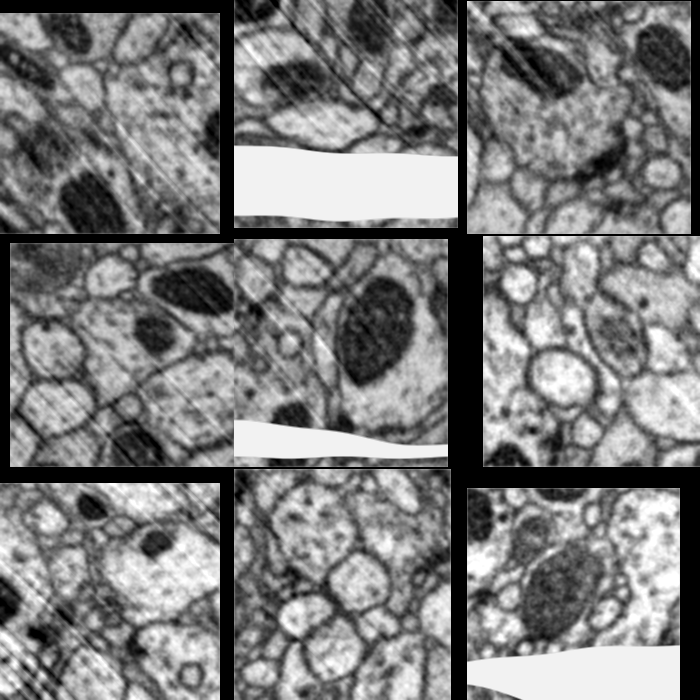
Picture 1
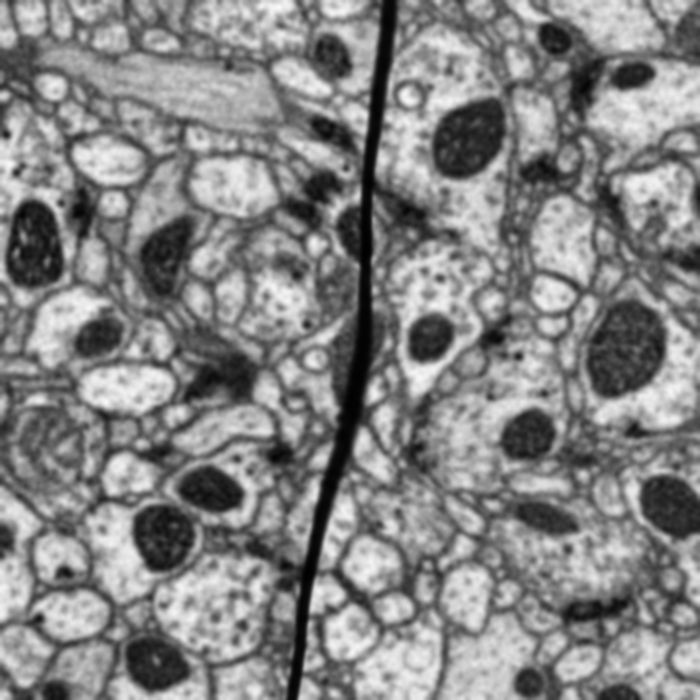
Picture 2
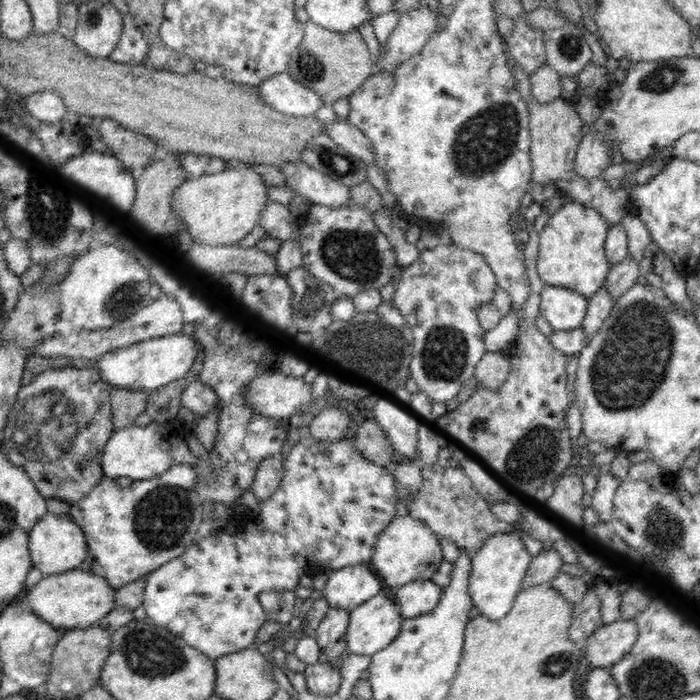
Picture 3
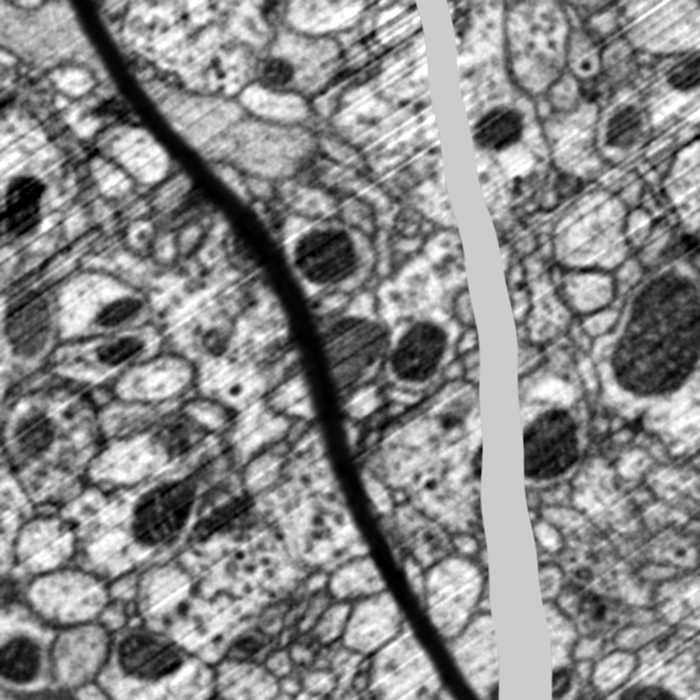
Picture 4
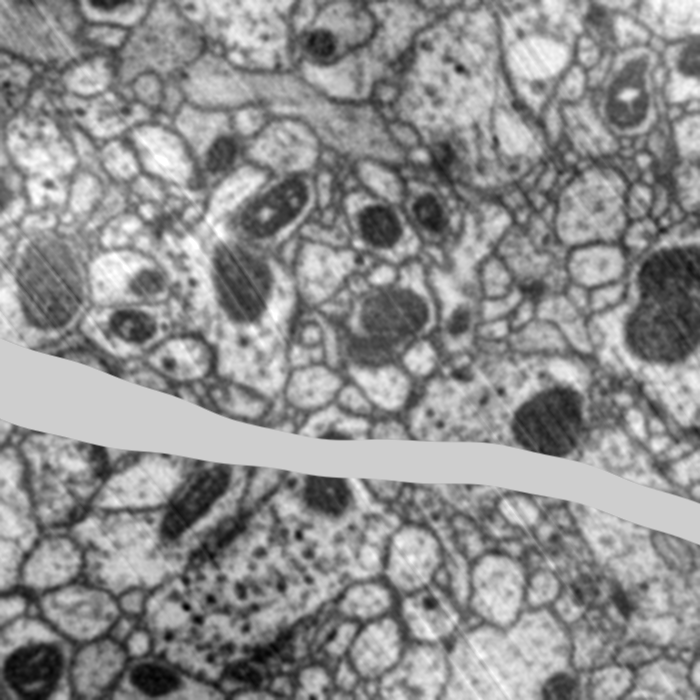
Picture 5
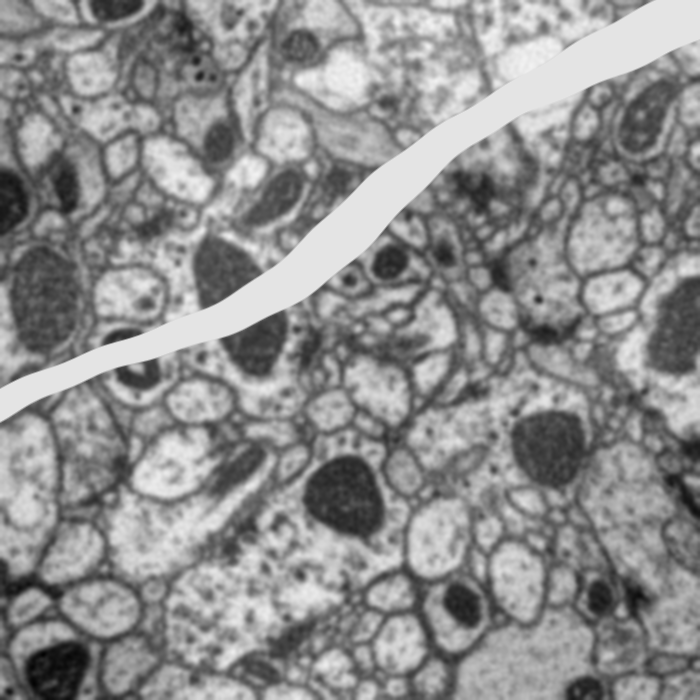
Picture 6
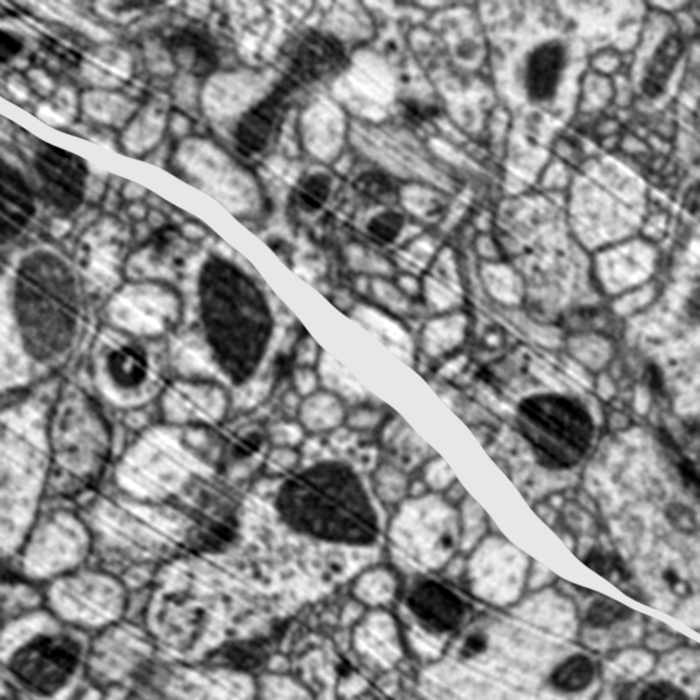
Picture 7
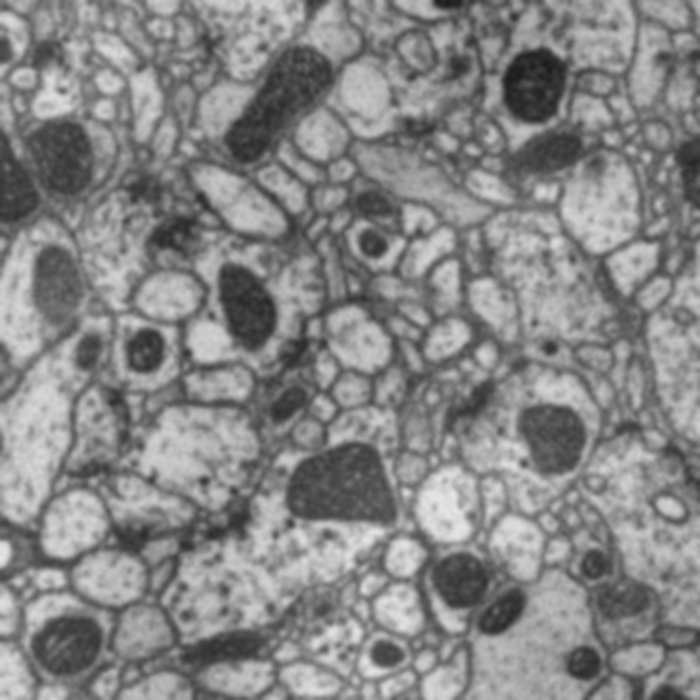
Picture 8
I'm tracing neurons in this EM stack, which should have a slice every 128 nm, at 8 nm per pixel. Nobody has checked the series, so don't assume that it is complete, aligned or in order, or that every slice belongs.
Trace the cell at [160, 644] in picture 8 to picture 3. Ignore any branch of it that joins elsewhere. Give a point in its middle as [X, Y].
[80, 655]

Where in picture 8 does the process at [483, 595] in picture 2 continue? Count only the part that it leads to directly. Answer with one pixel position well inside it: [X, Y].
[516, 545]

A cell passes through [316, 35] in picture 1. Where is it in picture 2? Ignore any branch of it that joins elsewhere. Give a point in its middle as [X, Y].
[93, 267]

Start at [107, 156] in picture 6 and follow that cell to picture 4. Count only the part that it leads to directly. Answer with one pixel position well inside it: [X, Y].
[111, 182]

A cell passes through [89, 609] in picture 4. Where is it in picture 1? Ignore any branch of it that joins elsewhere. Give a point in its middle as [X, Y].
[54, 406]

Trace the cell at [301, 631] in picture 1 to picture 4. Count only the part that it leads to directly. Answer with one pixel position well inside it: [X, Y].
[366, 576]

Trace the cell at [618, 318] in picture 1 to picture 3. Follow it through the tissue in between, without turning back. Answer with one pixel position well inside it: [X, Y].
[137, 153]

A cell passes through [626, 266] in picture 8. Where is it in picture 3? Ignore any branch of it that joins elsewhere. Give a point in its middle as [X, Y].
[562, 309]

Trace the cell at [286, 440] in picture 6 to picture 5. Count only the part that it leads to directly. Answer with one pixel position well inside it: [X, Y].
[229, 398]

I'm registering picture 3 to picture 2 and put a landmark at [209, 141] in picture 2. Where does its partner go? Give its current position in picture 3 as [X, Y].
[183, 160]

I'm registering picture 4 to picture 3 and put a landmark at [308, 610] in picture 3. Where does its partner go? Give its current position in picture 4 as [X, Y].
[296, 614]

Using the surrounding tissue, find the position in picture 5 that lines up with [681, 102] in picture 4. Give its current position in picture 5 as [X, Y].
[677, 87]

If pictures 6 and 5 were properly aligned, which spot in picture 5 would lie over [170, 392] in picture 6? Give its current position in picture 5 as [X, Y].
[168, 349]

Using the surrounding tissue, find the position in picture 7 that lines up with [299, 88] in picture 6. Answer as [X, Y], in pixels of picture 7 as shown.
[325, 91]

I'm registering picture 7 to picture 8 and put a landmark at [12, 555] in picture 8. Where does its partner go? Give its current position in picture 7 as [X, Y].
[0, 571]

